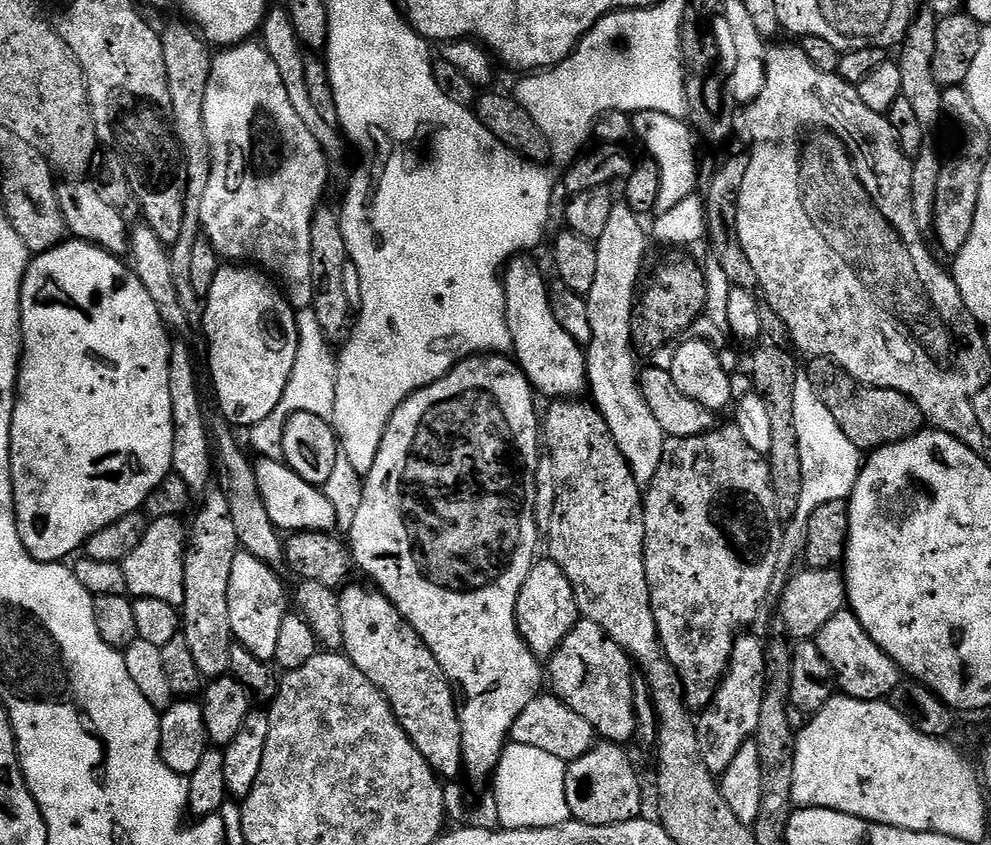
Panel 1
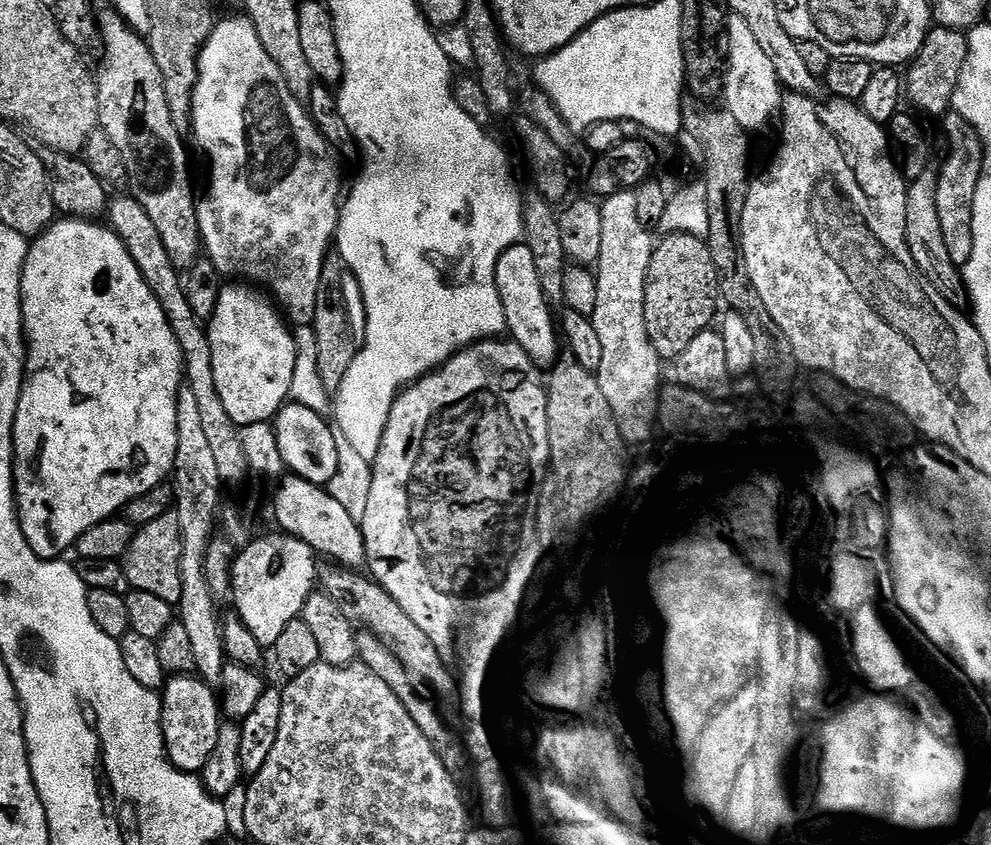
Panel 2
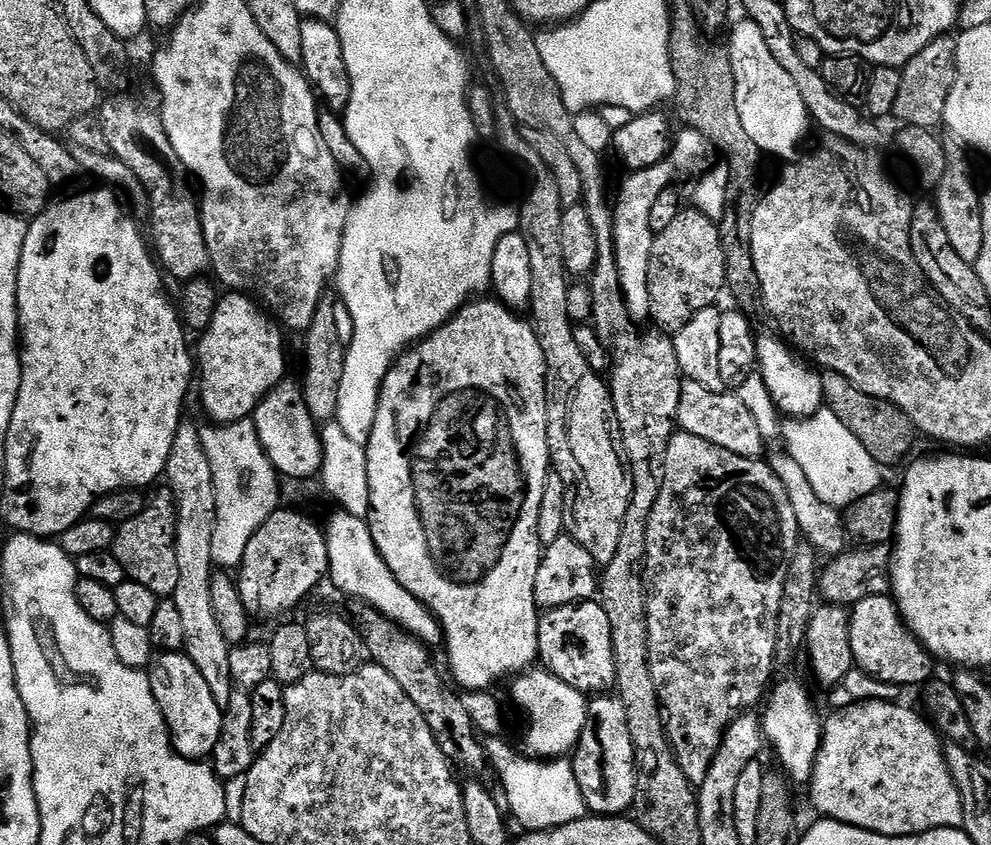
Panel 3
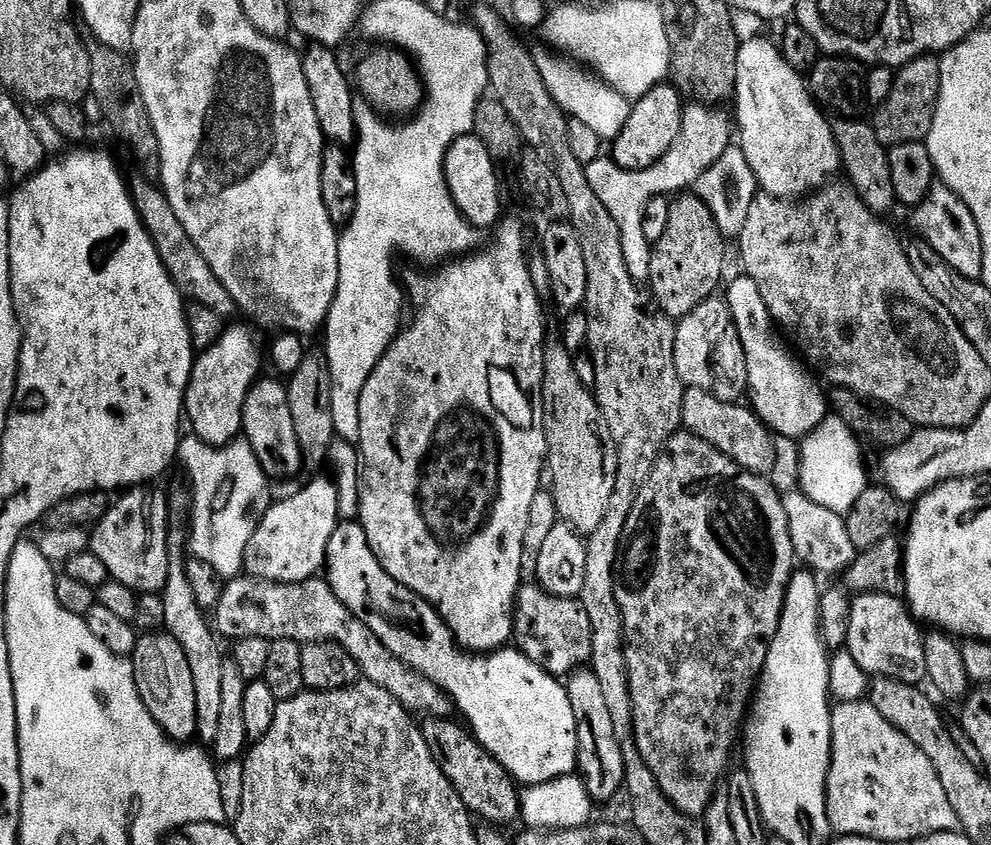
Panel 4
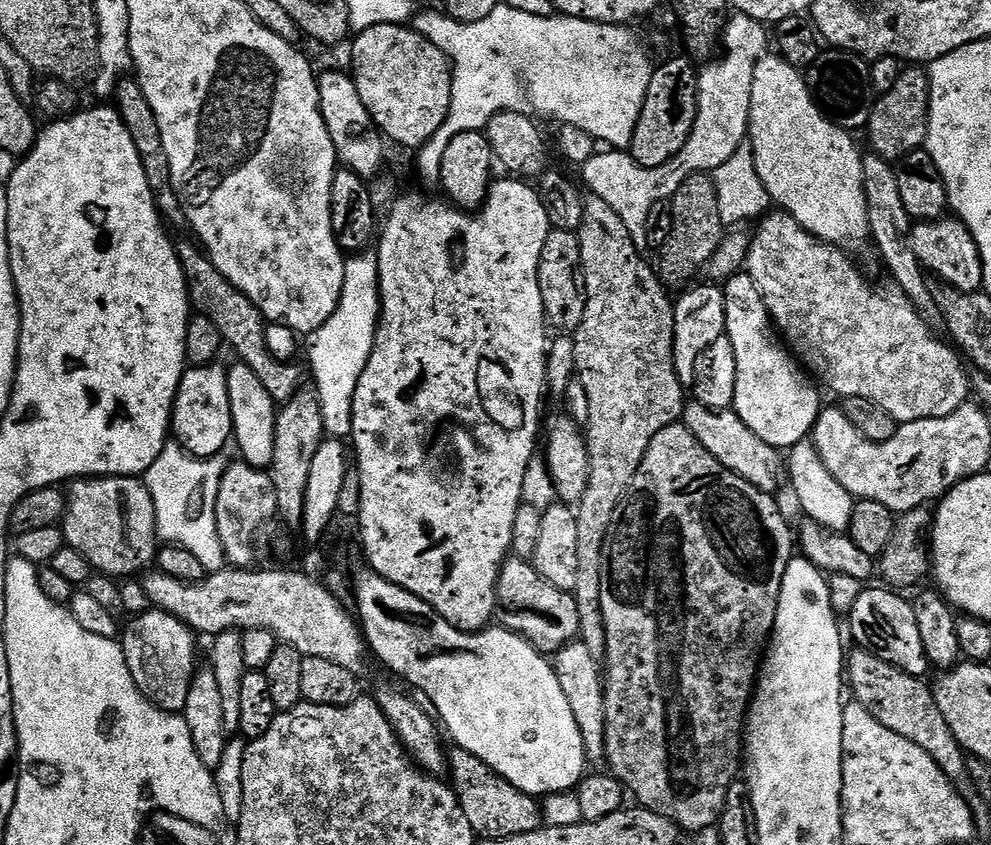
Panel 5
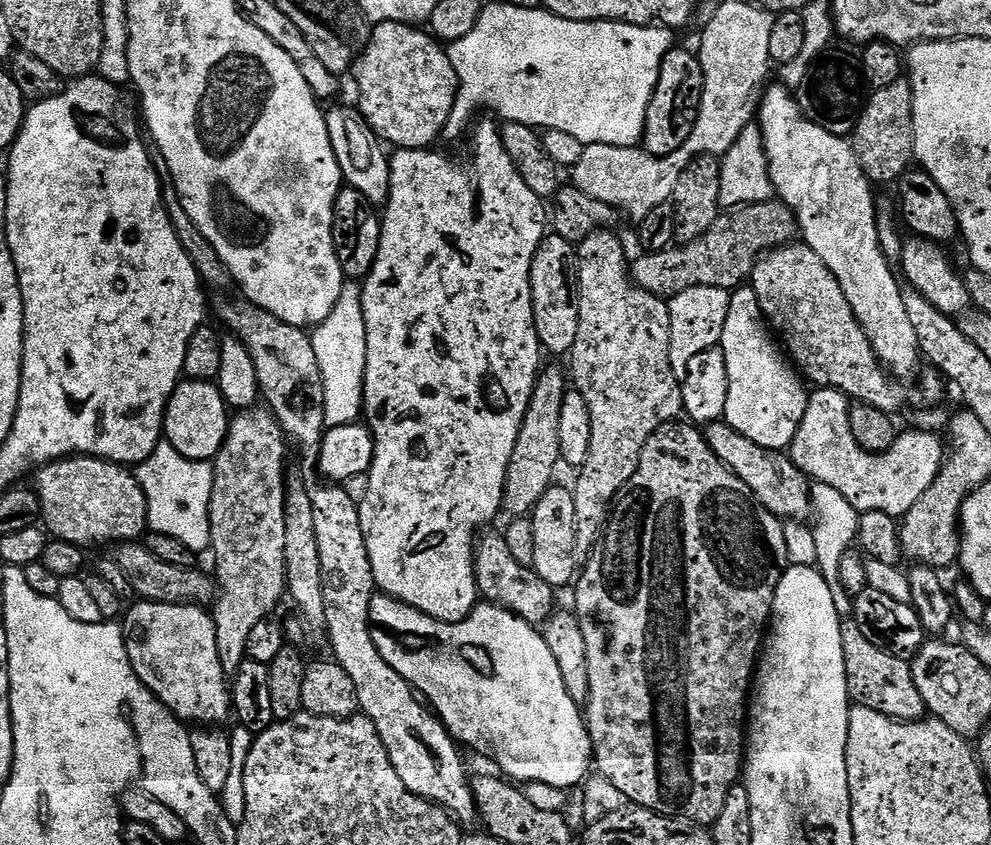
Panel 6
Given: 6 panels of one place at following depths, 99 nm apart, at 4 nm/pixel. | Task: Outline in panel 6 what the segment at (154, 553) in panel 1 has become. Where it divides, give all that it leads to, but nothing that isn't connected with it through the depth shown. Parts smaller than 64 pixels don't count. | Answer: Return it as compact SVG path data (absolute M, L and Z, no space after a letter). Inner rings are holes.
M65 456L36 469L34 479L43 527L55 539L81 546L119 546L145 535L150 504L144 499L139 480L127 467L98 456Z

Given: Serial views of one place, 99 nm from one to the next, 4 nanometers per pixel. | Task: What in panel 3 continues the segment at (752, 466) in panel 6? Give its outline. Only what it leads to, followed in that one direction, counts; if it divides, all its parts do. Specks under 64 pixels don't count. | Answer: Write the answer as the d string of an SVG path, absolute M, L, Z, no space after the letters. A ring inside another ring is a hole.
M685 379L680 385L676 422L679 431L706 438L706 442L714 442L714 446L722 446L722 450L730 450L739 456L760 458L764 452L766 438L758 430L754 414L750 414L739 395L727 396L724 390L713 390Z

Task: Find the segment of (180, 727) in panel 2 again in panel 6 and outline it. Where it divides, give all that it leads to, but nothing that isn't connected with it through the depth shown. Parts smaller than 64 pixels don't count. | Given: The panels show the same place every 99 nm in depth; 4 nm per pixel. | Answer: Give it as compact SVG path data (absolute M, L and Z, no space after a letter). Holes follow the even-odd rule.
M149 600L132 606L129 612L127 609L123 613L122 627L126 654L136 677L181 722L192 726L216 726L219 720L227 716L229 719L230 680L218 658L211 611L199 604L159 604Z

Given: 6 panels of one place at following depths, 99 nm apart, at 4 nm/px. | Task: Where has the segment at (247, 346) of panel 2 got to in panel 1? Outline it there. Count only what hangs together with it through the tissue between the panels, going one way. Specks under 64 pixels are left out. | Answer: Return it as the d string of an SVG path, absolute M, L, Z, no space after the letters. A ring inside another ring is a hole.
M222 266L218 274L214 274L214 286L210 286L203 301L202 332L208 335L208 364L212 367L212 388L220 403L219 415L237 429L251 430L256 423L269 417L281 401L298 354L296 316L297 309L288 303L285 293L263 271L252 266Z

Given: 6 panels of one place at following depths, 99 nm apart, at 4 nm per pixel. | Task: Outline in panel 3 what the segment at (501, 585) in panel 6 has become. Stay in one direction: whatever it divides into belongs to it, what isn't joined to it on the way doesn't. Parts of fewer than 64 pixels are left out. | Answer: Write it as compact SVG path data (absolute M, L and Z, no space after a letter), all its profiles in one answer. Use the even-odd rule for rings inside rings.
M595 599L547 609L537 619L536 638L539 663L553 676L566 682L566 686L585 694L604 694L615 689L612 631L608 615Z

